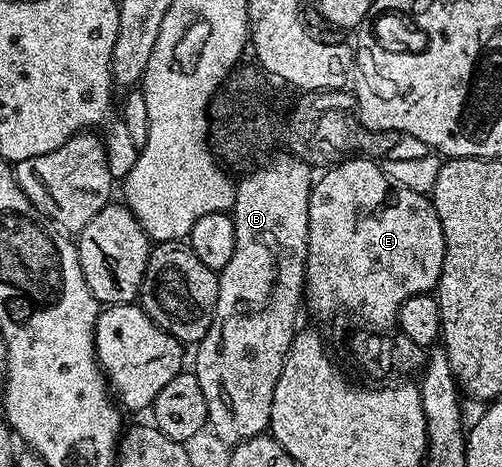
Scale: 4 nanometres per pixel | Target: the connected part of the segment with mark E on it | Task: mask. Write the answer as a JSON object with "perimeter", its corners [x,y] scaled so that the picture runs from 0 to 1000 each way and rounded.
{"perimeter":[[[693,334],[683,343],[669,347],[659,360],[647,362],[645,373],[627,383],[622,418],[618,420],[618,445],[614,448],[614,555],[606,567],[606,608],[610,615],[610,655],[629,672],[653,681],[659,672],[669,672],[675,664],[695,664],[701,672],[719,672],[727,681],[727,692],[739,694],[749,702],[773,702],[773,698],[791,687],[797,677],[797,662],[817,634],[851,630],[867,623],[869,604],[876,597],[880,582],[880,557],[884,555],[884,499],[880,480],[873,471],[869,450],[863,445],[859,430],[845,424],[829,407],[819,407],[813,398],[795,398],[789,390],[779,390],[765,375],[765,364],[755,355],[755,345],[739,336]]]}

